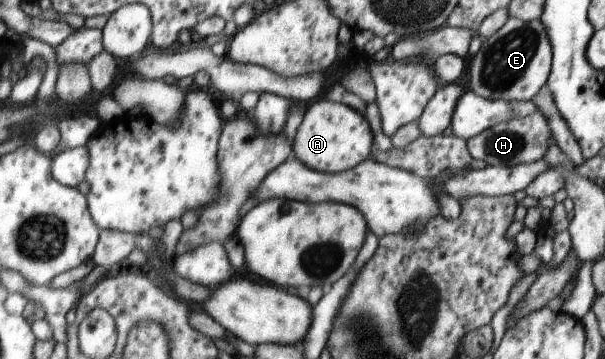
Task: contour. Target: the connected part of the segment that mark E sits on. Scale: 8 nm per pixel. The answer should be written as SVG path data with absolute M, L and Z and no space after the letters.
M508 18L495 33L482 39L473 57L466 58L468 89L488 101L530 101L544 88L550 63L550 45L542 23L538 19L522 21Z

